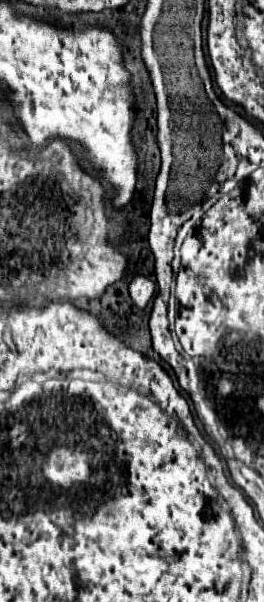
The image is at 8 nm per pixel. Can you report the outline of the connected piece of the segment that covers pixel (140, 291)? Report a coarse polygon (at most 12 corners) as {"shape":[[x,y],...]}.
{"shape":[[134,276],[130,296],[144,308],[154,294],[154,282],[146,276]]}

